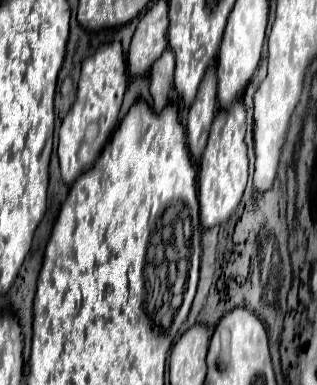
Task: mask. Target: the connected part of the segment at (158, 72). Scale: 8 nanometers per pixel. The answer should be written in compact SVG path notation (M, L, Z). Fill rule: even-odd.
M168 48L150 70L150 94L154 98L154 112L160 112L168 104L168 92L174 76L174 52Z

